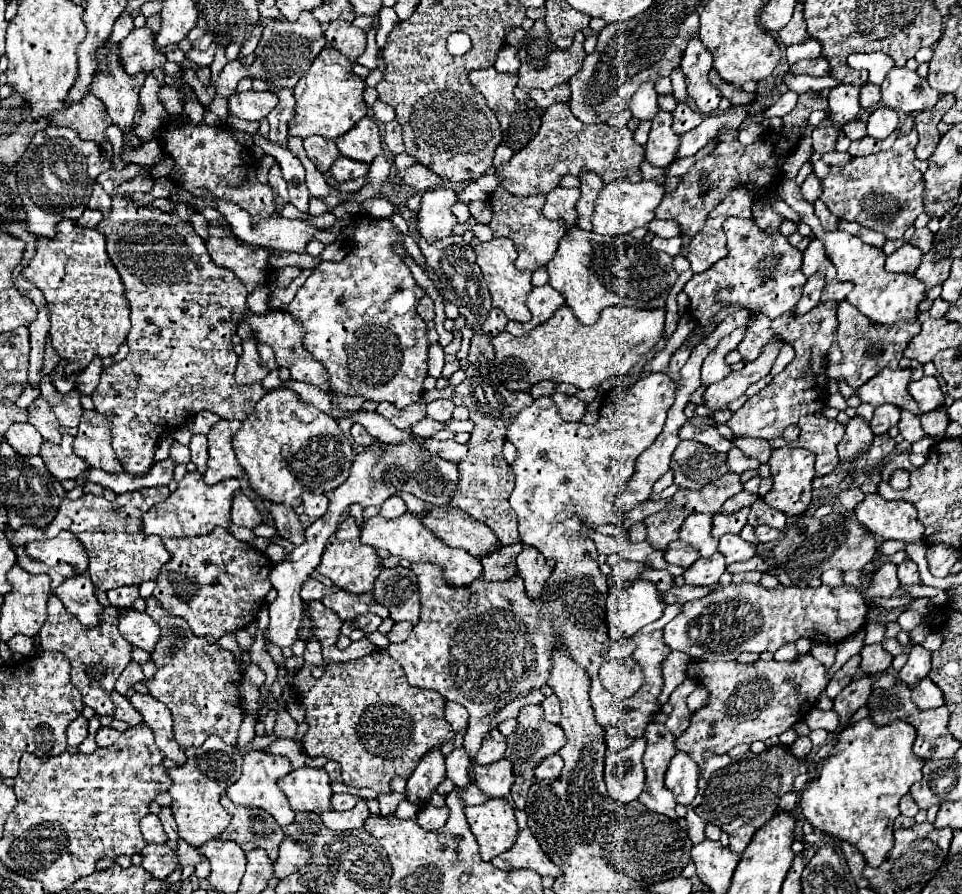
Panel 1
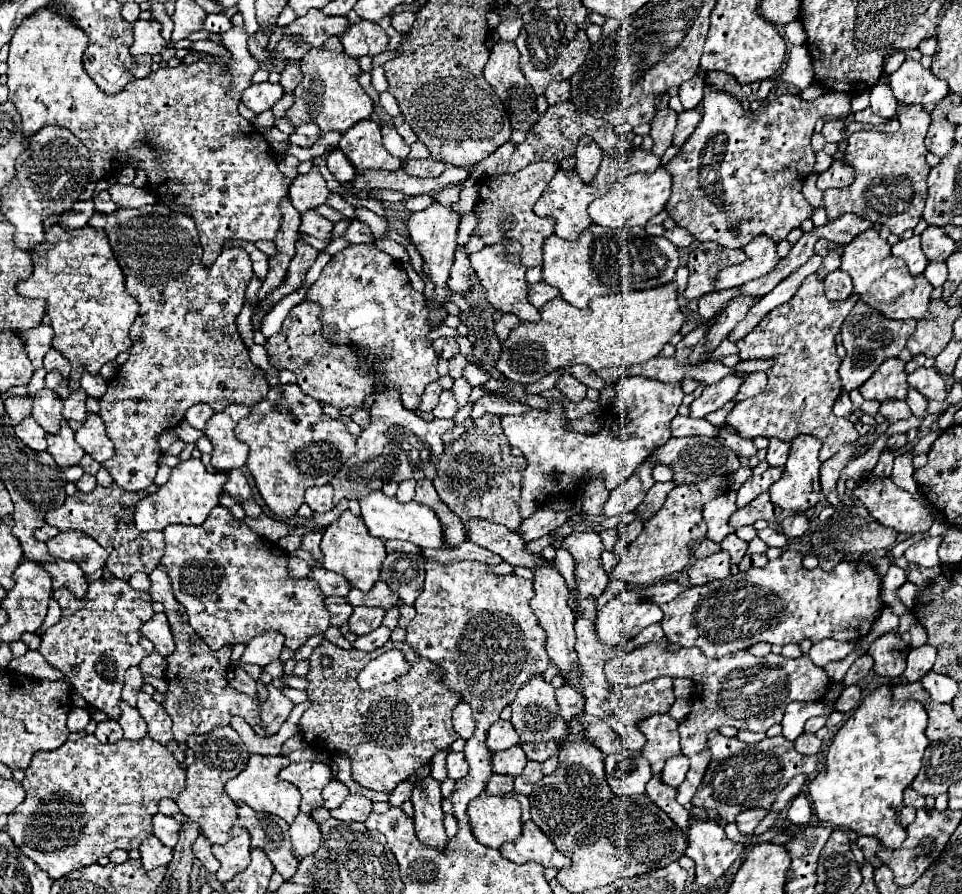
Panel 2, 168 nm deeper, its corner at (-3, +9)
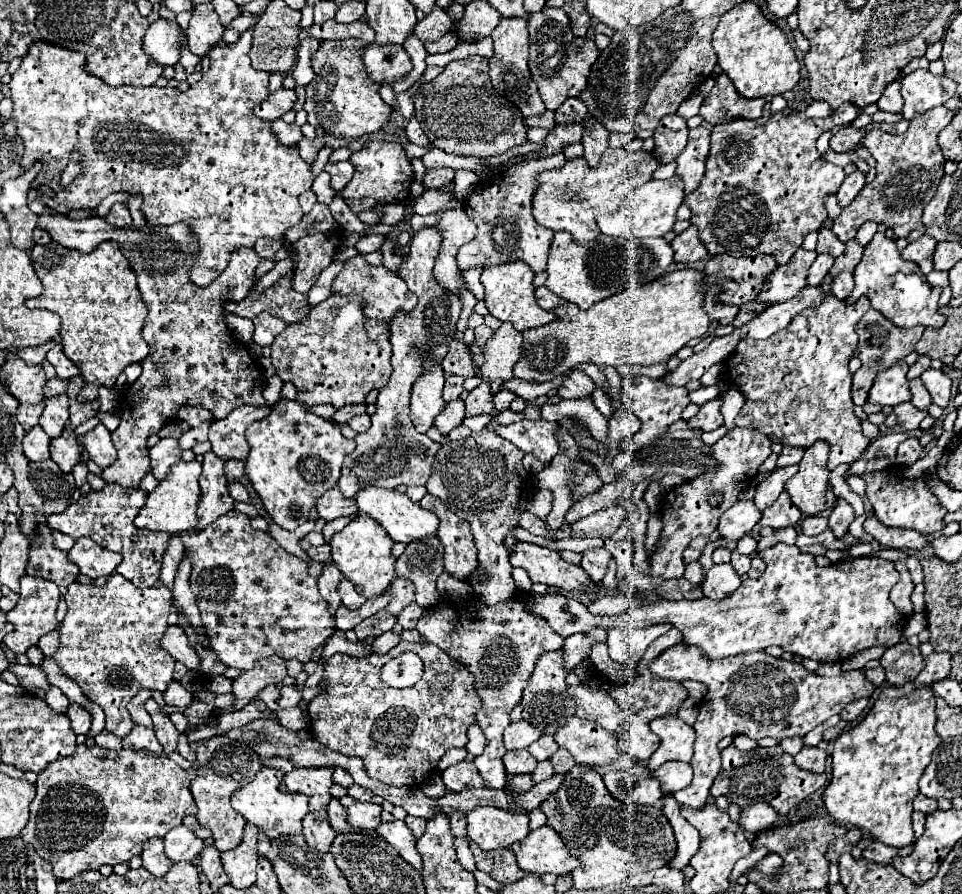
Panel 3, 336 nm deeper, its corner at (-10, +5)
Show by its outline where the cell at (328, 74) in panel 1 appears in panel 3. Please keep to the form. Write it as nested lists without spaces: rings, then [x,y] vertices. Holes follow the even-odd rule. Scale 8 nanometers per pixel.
[[[359,38],[347,40],[323,40],[319,50],[311,60],[315,72],[313,82],[307,86],[305,110],[309,114],[307,122],[311,126],[323,128],[327,134],[337,138],[357,138],[383,128],[389,122],[393,108],[385,104],[379,96],[379,86],[371,82],[365,64],[361,60],[367,42]]]

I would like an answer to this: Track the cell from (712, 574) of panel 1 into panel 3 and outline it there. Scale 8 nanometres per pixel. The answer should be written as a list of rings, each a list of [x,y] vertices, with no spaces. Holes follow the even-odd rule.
[[[715,564],[701,584],[707,598],[727,598],[741,586],[741,578],[731,564]]]

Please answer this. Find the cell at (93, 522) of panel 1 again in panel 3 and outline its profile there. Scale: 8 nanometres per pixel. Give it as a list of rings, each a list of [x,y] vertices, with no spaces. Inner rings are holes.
[[[105,484],[105,488],[101,492],[89,492],[89,494],[81,496],[65,512],[51,514],[47,518],[47,526],[51,530],[69,534],[75,540],[81,536],[87,536],[87,538],[95,540],[99,546],[103,546],[111,552],[123,554],[123,562],[117,568],[117,572],[139,588],[151,588],[159,580],[163,550],[167,548],[167,538],[171,538],[171,536],[163,534],[163,532],[141,530],[133,524],[135,514],[139,514],[145,500],[147,500],[147,492],[143,492],[139,488],[123,488],[119,484]]]

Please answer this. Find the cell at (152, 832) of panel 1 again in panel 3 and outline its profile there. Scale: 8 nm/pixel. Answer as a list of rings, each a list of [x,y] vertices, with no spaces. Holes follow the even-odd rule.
[[[177,826],[175,830],[169,830],[169,834],[163,840],[165,840],[165,854],[171,862],[181,862],[181,860],[191,862],[205,846],[203,840],[199,840],[185,826]]]

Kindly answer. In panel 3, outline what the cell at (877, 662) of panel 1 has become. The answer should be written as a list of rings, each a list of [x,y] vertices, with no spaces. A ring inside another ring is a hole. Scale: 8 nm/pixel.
[[[899,642],[885,650],[881,656],[881,666],[887,672],[887,682],[893,686],[905,686],[913,682],[917,674],[925,666],[925,658],[921,656],[919,648],[911,646],[909,642]]]

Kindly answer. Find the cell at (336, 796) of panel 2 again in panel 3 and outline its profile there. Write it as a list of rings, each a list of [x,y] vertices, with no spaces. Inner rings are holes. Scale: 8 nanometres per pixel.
[[[331,800],[329,806],[327,806],[327,814],[329,814],[329,820],[331,820],[331,826],[335,832],[357,832],[357,828],[353,828],[349,822],[347,822],[347,810],[341,806],[339,800]]]

